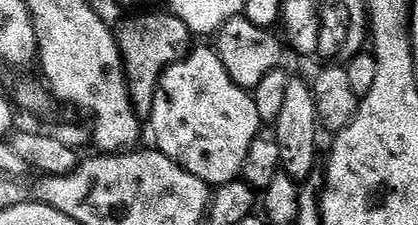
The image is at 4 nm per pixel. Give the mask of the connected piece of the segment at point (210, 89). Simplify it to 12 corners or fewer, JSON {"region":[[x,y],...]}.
{"region":[[212,46],[160,75],[158,151],[209,186],[262,131]]}

